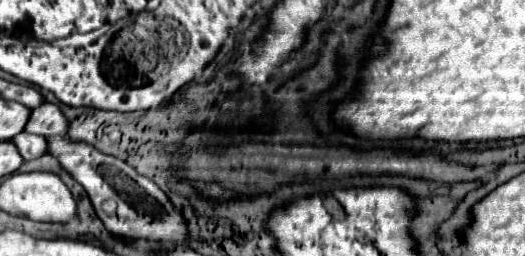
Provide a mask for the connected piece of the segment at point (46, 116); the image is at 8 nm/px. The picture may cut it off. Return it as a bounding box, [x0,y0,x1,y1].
[25,103,69,137]

